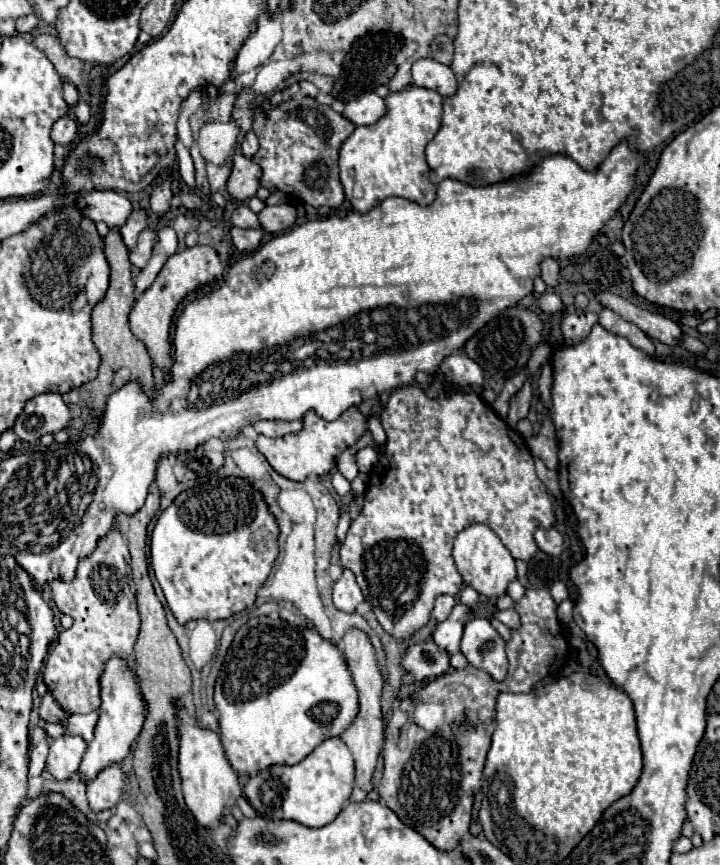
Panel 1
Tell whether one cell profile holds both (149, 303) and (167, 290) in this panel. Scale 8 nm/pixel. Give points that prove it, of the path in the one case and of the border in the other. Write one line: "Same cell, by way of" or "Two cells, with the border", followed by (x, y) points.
Same cell, by way of (162, 297)

